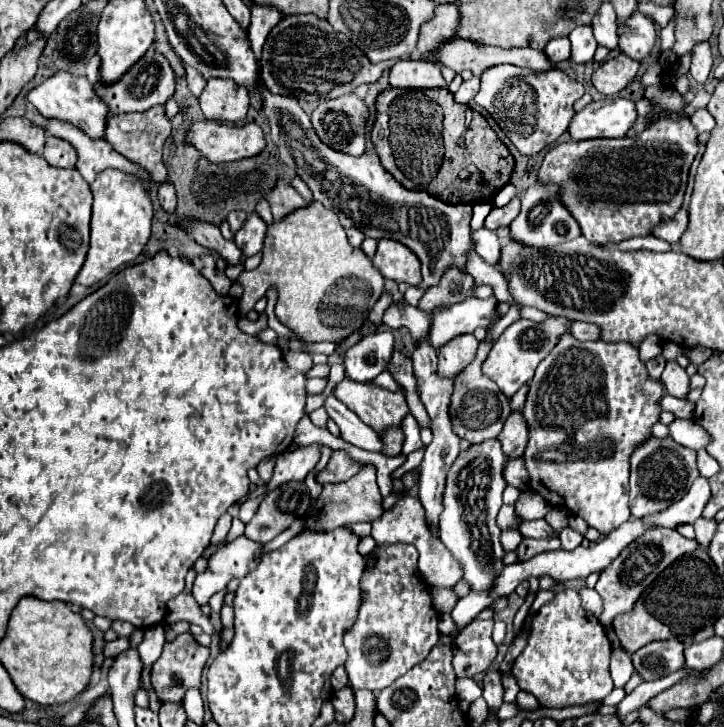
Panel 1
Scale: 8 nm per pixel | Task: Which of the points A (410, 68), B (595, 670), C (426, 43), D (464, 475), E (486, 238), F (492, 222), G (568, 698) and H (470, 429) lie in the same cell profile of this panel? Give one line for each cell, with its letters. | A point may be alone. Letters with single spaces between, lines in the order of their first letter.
A
B G
C
D
E
F
H

